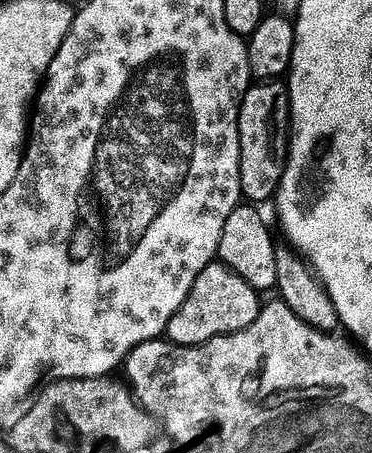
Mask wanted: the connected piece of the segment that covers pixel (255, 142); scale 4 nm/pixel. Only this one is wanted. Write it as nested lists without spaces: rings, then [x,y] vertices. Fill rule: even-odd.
[[[281,81],[258,82],[250,86],[239,113],[240,187],[242,198],[263,205],[276,196],[288,160],[290,101],[288,86]]]

